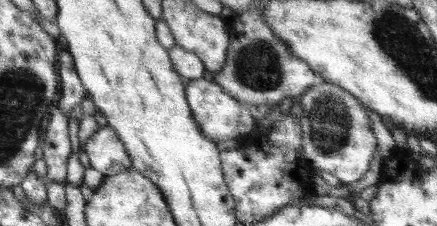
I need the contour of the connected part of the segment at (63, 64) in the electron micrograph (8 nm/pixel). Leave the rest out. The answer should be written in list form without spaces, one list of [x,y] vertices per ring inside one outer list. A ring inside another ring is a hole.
[[[68,50],[60,51],[58,54],[59,69],[59,95],[56,106],[70,115],[71,111],[79,106],[82,99],[86,97],[86,89],[83,87],[77,75],[72,55]]]

